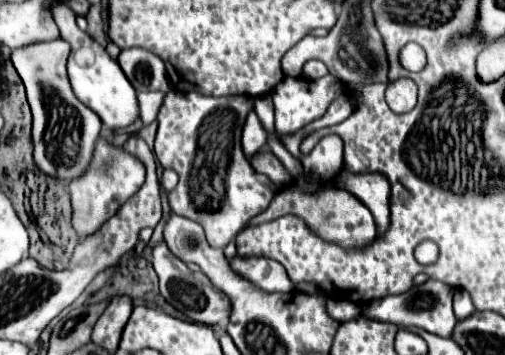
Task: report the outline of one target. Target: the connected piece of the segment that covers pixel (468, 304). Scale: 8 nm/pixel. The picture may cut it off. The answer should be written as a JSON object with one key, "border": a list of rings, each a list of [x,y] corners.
{"border":[[[456,289],[456,293],[454,293],[454,309],[456,309],[454,313],[456,313],[456,317],[458,317],[460,321],[462,321],[462,319],[468,319],[468,317],[476,311],[470,295],[468,295],[466,291],[460,293],[460,289]]]}

